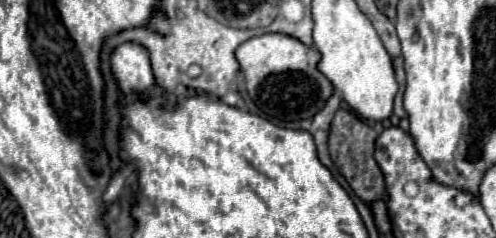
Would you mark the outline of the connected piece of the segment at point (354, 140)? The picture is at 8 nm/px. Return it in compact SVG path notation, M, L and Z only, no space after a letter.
M344 108L338 110L338 114L332 120L332 130L330 130L330 156L334 164L338 166L340 174L348 180L350 188L356 192L358 198L362 198L366 204L372 204L374 200L386 200L386 188L384 188L384 176L374 160L374 142L378 134L382 132L380 124L364 124L354 112L348 112Z

